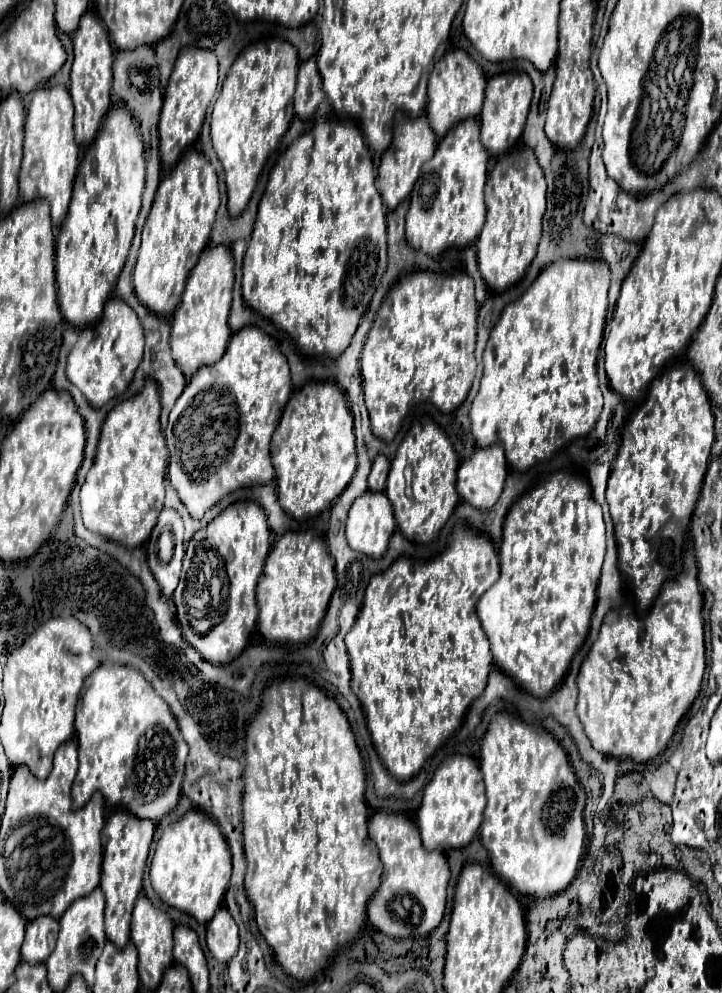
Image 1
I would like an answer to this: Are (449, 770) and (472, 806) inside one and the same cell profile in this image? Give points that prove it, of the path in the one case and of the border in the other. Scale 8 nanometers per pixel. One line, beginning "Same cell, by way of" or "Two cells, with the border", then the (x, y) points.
Same cell, by way of (458, 778), (460, 789)

